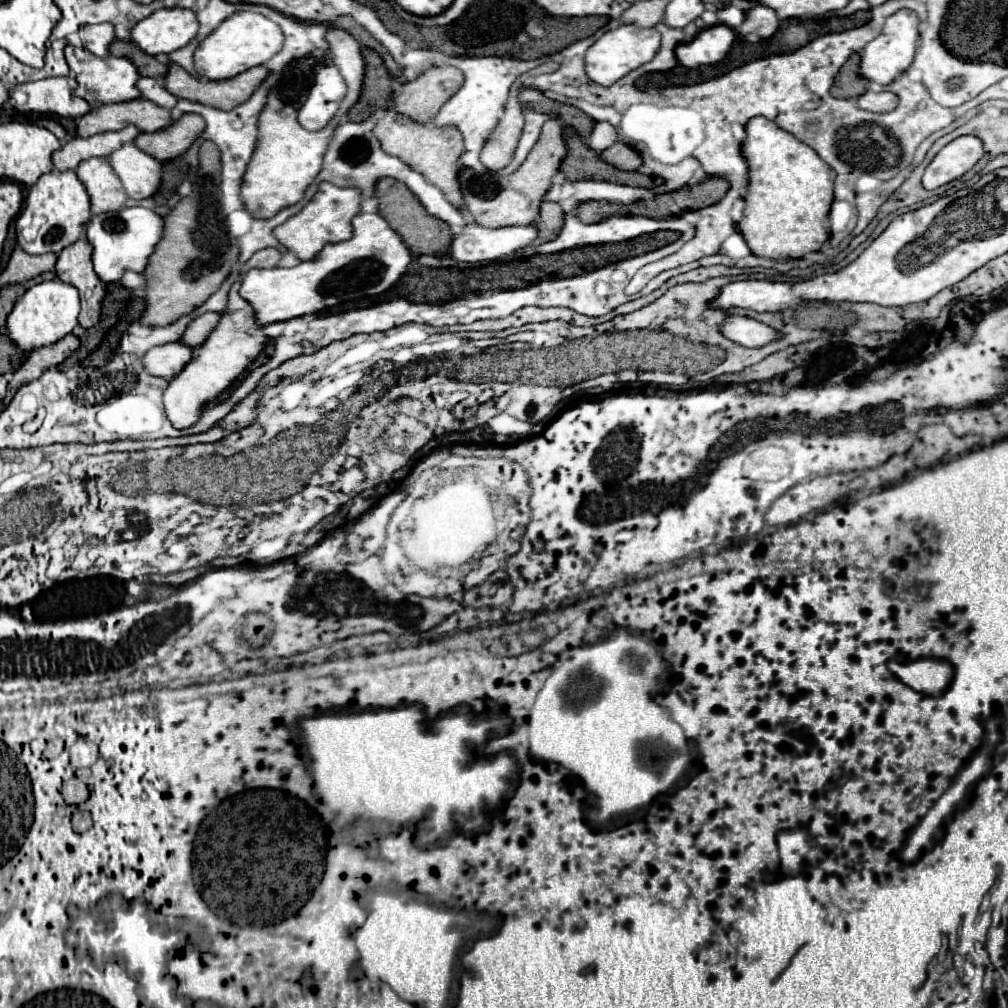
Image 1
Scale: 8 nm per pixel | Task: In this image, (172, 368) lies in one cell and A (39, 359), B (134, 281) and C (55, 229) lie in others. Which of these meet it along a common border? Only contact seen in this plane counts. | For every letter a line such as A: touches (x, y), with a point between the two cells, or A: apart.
A: apart
B: apart
C: apart

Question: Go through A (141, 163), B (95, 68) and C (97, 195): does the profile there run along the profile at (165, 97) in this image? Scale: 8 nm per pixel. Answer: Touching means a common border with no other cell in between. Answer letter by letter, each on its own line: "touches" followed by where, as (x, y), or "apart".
A: apart
B: touches (137, 87)
C: apart

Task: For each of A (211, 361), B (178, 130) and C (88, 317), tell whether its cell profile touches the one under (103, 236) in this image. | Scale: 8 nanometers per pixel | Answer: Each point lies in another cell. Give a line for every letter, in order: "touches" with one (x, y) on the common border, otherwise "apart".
A: apart
B: apart
C: touches (92, 263)

